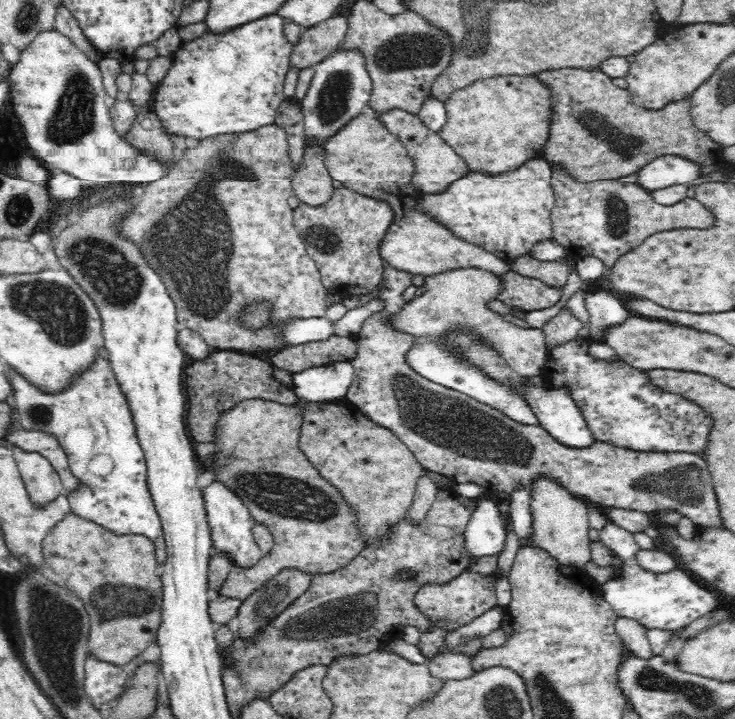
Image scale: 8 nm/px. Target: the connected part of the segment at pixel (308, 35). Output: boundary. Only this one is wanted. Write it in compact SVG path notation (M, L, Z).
M341 15L323 20L312 28L302 29L301 39L291 52L290 67L300 70L318 64L340 47L347 30L348 17Z

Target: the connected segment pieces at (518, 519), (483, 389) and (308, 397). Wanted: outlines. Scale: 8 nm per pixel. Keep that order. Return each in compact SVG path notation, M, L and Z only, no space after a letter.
M516 486L518 490L514 490L510 494L510 516L512 518L513 529L518 536L518 540L521 540L521 544L524 547L530 547L530 536L534 534L532 529L532 511L530 511L530 491L523 486Z
M417 337L416 344L406 354L406 361L408 361L408 366L412 367L416 373L420 373L422 377L430 381L451 388L451 390L462 392L478 402L500 410L520 424L538 425L536 413L530 409L530 405L526 403L525 398L514 387L502 385L500 381L488 377L488 373L484 373L476 363L472 365L466 359L458 359L450 353L446 343L440 343L440 341L432 338Z
M334 362L293 373L294 393L300 401L324 403L347 396L353 366L350 362Z

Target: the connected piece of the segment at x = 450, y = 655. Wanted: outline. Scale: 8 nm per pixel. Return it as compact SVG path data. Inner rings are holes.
M452 651L439 654L436 659L427 662L427 666L434 678L441 678L444 681L464 680L475 674L472 660L472 656Z

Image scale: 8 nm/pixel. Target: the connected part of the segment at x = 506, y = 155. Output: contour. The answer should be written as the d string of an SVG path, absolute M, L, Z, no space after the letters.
M506 74L476 80L452 92L442 108L448 119L438 134L466 160L472 172L496 176L517 169L528 160L541 157L550 136L551 90L537 79L537 74Z

